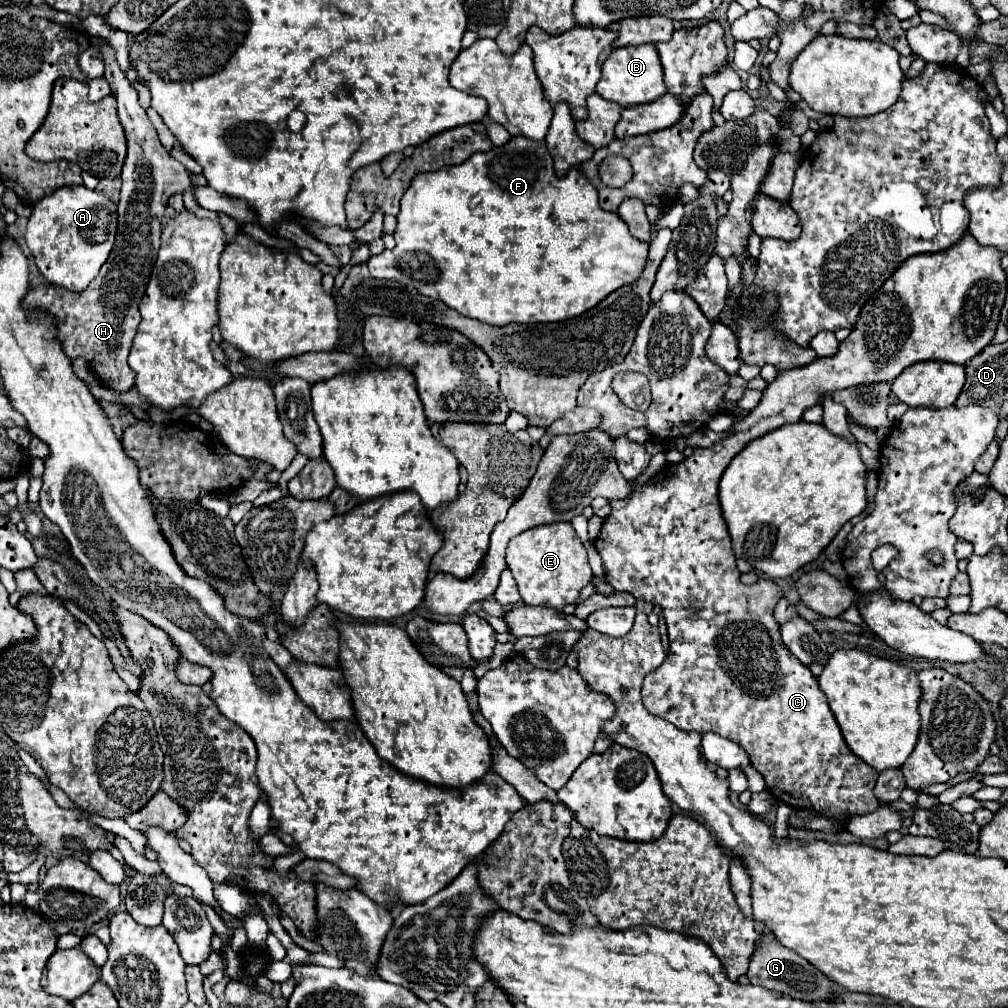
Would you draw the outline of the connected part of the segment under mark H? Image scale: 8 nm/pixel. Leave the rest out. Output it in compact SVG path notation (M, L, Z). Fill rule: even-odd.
M92 36L92 44L98 46L98 50L102 50L102 58L106 62L104 78L108 80L108 84L112 88L112 96L118 102L118 118L120 118L122 128L126 132L126 144L128 144L128 156L124 160L124 168L122 168L122 188L120 188L120 202L118 202L118 234L116 234L114 250L110 252L110 258L102 266L100 274L90 282L90 286L84 292L76 294L76 292L70 292L66 288L52 286L52 284L34 286L30 290L30 294L26 296L26 306L38 306L38 308L44 308L46 312L56 316L56 320L58 320L58 340L62 342L64 352L70 356L70 360L80 358L80 356L86 358L92 364L94 374L100 378L100 382L104 386L112 386L112 388L116 388L120 392L126 392L134 384L134 372L130 370L126 358L128 358L136 328L140 324L138 304L140 304L140 300L144 296L150 272L152 272L154 262L158 258L158 246L160 246L160 234L162 234L162 222L160 220L164 218L164 210L168 208L168 198L190 186L190 180L188 180L190 172L180 162L176 162L168 154L168 150L160 144L158 134L156 134L152 122L148 120L146 110L138 102L136 88L132 86L132 82L124 76L124 72L116 64L114 50L108 46L108 42L104 38Z

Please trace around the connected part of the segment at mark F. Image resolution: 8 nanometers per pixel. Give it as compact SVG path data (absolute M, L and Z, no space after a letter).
M522 136L512 138L508 144L492 148L490 152L472 154L466 162L462 162L462 166L446 166L446 168L436 170L436 172L418 174L412 180L406 194L402 196L402 206L400 206L396 220L398 220L398 226L394 232L396 246L392 250L384 250L376 256L370 256L370 260L366 262L370 268L370 276L380 278L380 280L396 280L400 284L410 284L420 294L434 298L434 300L442 300L446 306L458 310L460 314L464 314L468 318L476 318L476 320L486 322L486 324L492 324L492 326L506 326L510 322L518 322L518 324L560 322L560 320L566 320L572 316L580 316L582 312L594 308L610 292L618 290L624 284L632 284L640 276L644 262L646 262L646 254L648 254L648 244L638 242L628 232L626 222L622 222L622 218L618 214L612 214L612 212L606 212L600 208L598 192L578 172L578 168L572 168L566 172L566 176L558 178L554 174L552 156L548 154L546 144L534 142L534 140L528 140Z

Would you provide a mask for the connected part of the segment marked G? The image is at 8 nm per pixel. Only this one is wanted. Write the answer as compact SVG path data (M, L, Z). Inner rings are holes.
M764 934L760 944L756 946L752 958L750 958L750 968L746 972L750 984L758 984L788 996L794 996L798 1000L832 1000L832 996L840 990L840 986L830 980L826 974L822 974L820 970L816 970L810 962L806 962L800 954L796 954L794 950L788 950L786 946L782 946L774 934Z

